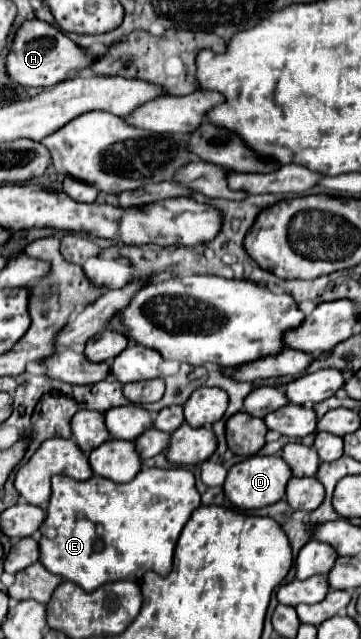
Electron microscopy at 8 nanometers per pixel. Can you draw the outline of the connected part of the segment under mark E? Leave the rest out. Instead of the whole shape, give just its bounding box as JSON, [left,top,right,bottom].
[39,467,201,593]

